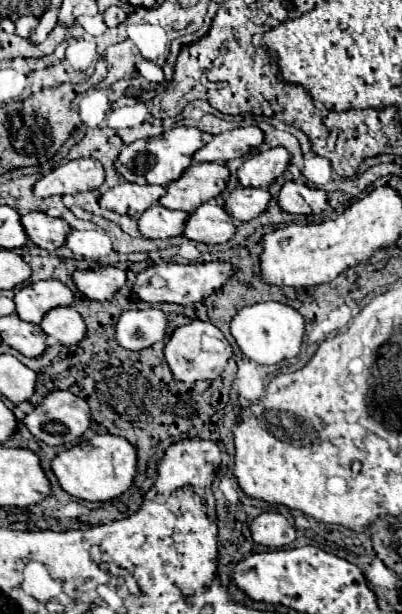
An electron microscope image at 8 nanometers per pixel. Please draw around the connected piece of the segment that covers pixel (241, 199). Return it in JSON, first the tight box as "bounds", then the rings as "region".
{"bounds":[225,186,271,222],"region":[[[237,186],[235,190],[231,190],[225,198],[225,210],[229,216],[233,216],[239,222],[247,222],[253,220],[255,216],[259,216],[267,204],[269,204],[271,196],[267,190],[263,188],[243,188]]]}

